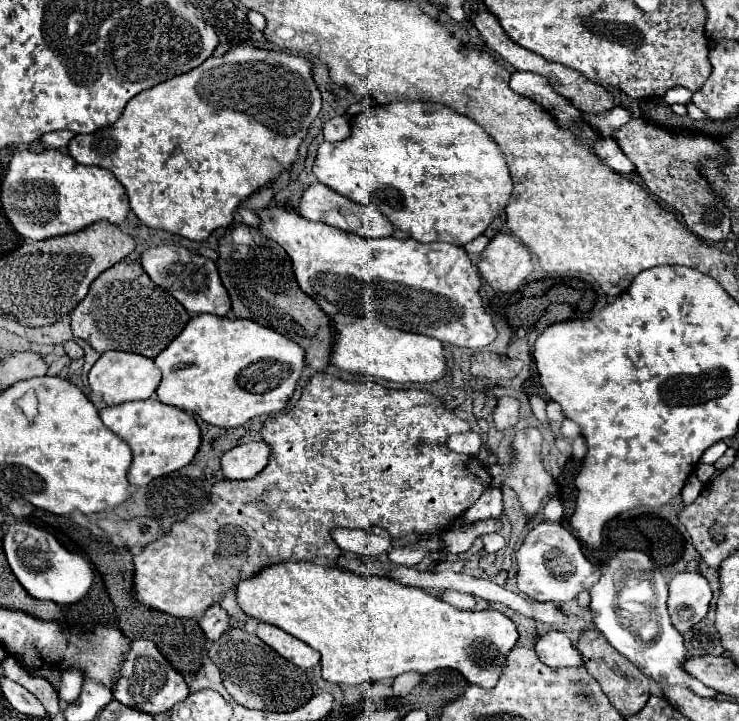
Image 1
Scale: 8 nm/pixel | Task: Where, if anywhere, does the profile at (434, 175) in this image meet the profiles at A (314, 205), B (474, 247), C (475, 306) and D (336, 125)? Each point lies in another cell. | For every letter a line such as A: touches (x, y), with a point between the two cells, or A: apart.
A: touches (358, 202)
B: touches (474, 238)
C: touches (435, 242)
D: touches (343, 138)

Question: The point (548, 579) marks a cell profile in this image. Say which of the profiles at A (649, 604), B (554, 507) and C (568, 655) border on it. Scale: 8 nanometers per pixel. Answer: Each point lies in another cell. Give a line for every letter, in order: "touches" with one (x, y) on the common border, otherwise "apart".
A: touches (598, 579)
B: touches (550, 520)
C: apart

